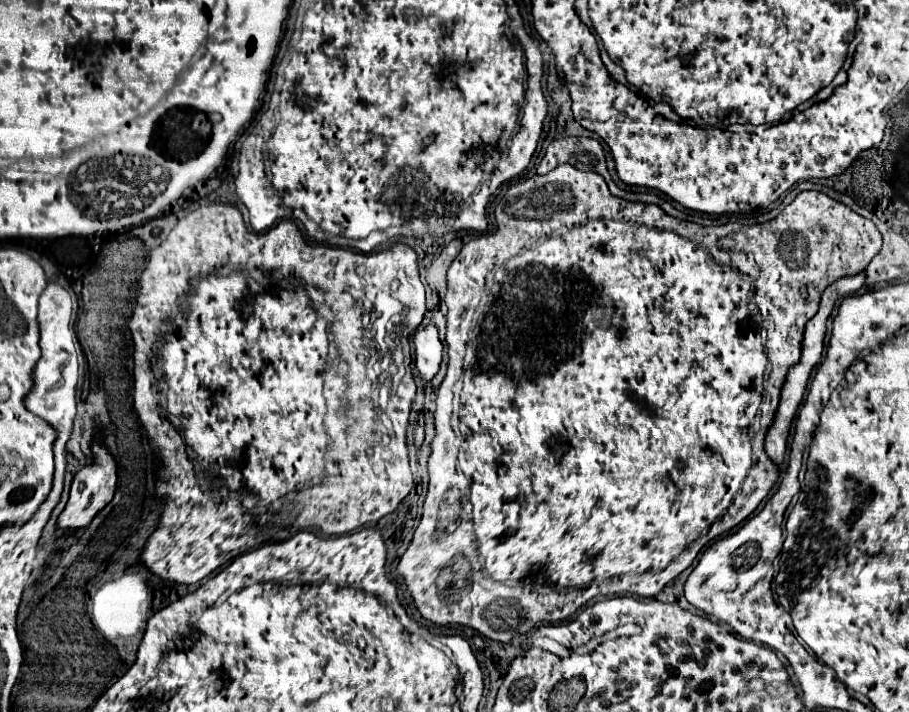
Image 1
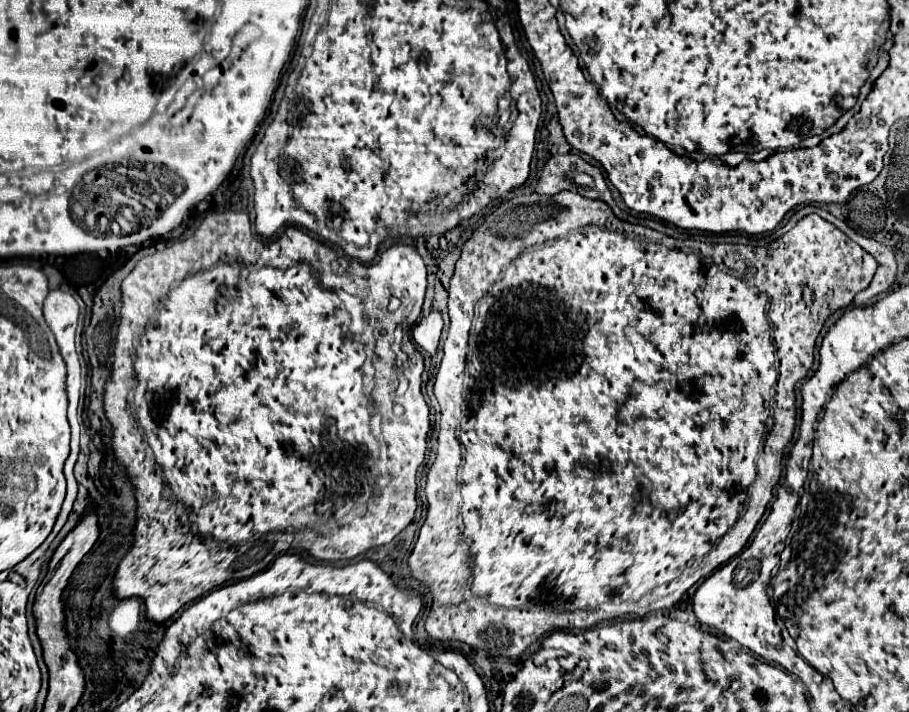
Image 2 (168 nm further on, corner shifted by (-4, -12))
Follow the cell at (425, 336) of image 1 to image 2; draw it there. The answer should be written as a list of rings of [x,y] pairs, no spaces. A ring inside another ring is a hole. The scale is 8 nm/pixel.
[[[433,309],[429,315],[421,317],[413,327],[411,327],[411,337],[413,341],[429,351],[431,355],[435,355],[437,347],[439,347],[439,337],[441,337],[441,329],[443,329],[443,317],[437,309]]]

